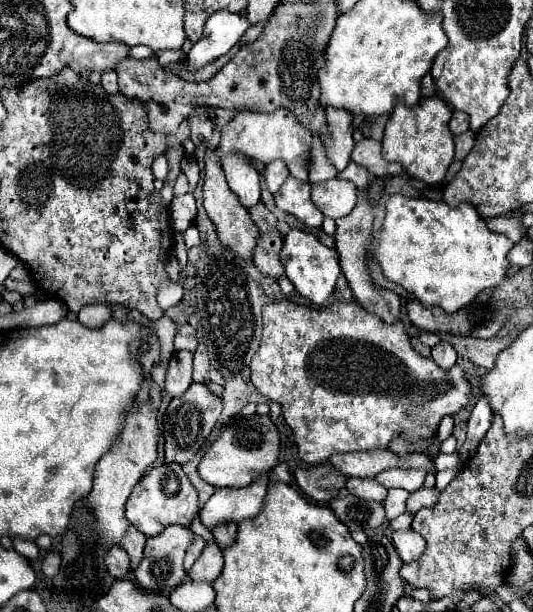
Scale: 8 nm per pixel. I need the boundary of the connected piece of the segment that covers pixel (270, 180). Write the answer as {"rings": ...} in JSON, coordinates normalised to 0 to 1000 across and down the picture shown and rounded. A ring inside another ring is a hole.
{"rings":[[[512,263],[512,266],[505,266],[501,273],[497,273],[497,279],[493,279],[493,289],[497,289],[497,302],[501,302],[501,309],[516,319],[520,312],[523,312],[523,306],[531,302],[531,296],[538,292],[538,270],[531,266],[531,263]]]}

